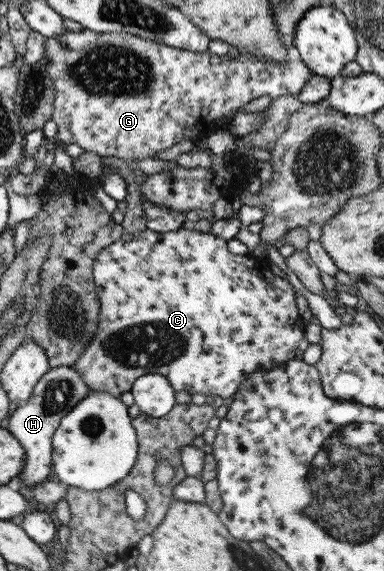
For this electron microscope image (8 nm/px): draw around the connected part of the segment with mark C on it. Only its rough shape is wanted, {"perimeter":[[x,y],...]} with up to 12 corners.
{"perimeter":[[124,232],[72,366],[227,398],[306,324],[263,255]]}

